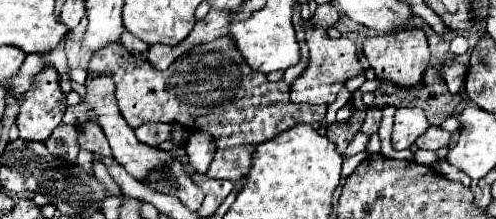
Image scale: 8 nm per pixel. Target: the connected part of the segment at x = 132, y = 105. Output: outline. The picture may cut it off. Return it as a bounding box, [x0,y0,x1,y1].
[88,35,326,182]

